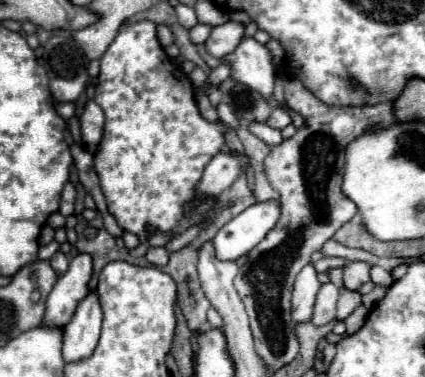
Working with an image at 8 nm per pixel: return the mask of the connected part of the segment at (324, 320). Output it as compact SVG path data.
M325 283L325 285L321 285L321 289L317 293L311 323L317 327L327 325L327 323L335 321L335 311L337 311L337 287L333 283Z

